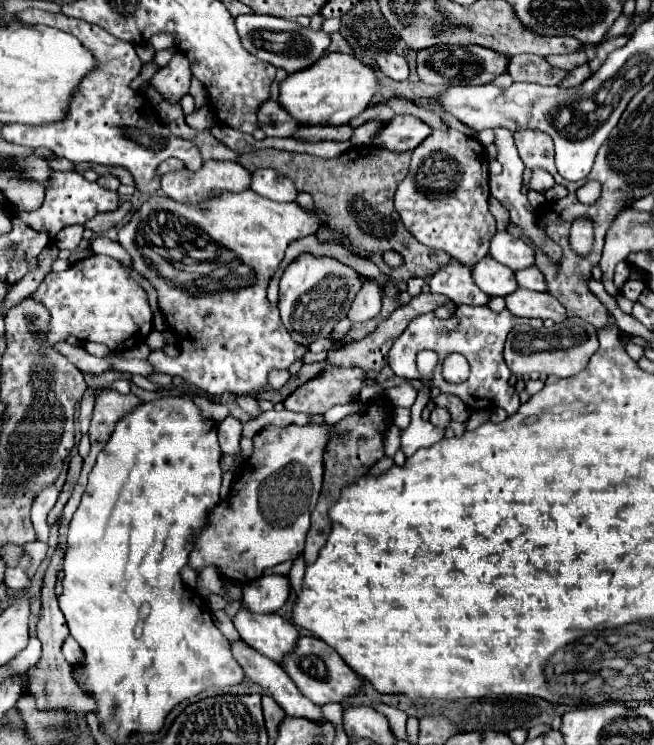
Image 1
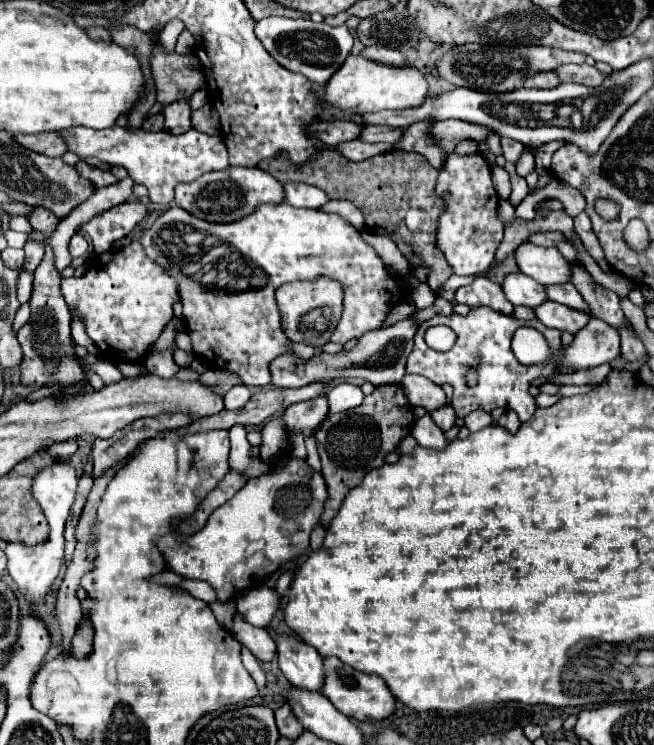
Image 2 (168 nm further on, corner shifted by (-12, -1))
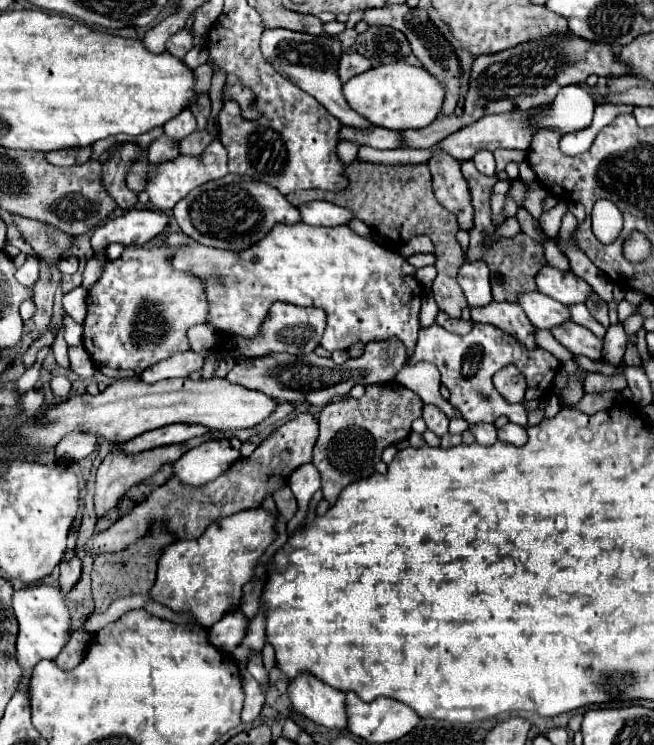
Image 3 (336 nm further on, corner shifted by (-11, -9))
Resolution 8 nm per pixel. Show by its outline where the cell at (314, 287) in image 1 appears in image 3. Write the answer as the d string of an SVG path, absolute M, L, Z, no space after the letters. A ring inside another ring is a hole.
M277 301L271 305L271 311L263 323L263 339L255 339L255 343L243 343L243 339L235 339L235 343L229 343L229 351L233 357L245 355L245 357L263 357L271 351L285 351L291 355L307 355L311 353L325 331L327 315L319 307L299 307L291 303Z

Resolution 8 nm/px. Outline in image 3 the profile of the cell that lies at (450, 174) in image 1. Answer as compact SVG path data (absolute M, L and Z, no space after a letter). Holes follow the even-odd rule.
M465 257L457 273L457 283L461 285L471 307L483 307L493 301L489 287L489 267L485 261L469 261Z

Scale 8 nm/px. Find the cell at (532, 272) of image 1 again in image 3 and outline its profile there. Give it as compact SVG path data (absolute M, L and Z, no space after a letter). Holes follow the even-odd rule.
M575 303L575 305L571 305L571 307L569 307L569 313L571 313L571 321L575 321L575 323L587 327L587 329L591 329L597 337L603 337L603 335L605 335L605 327L591 317L589 309L585 307L585 303Z

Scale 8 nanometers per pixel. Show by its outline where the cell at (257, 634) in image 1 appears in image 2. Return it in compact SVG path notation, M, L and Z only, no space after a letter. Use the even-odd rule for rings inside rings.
M278 635L276 643L280 669L288 683L304 691L320 691L326 679L322 655L294 635Z

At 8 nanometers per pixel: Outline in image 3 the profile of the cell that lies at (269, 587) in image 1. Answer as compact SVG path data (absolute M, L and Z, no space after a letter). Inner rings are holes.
M241 609L227 613L219 623L209 629L211 643L225 653L231 653L247 635L247 617Z

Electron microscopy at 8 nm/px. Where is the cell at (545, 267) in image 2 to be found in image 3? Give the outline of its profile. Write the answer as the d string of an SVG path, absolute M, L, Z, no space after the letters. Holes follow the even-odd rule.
M545 265L539 269L539 273L535 275L535 283L543 295L563 305L585 303L585 299L591 293L591 287L573 271L561 271L551 265Z

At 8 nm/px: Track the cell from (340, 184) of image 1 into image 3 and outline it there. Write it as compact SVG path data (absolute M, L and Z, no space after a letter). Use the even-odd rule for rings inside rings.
M355 159L345 169L345 175L347 175L347 187L341 191L305 189L305 191L289 193L287 201L295 207L315 201L315 199L343 205L349 211L353 211L355 217L367 223L377 235L381 235L393 245L405 245L415 235L427 235L435 245L435 259L437 259L435 267L439 271L435 279L435 287L433 287L433 297L441 311L445 311L453 319L459 319L461 311L469 307L455 279L459 263L463 263L463 249L455 239L455 233L459 231L459 223L451 211L447 211L441 203L437 203L431 189L431 173L427 169L427 163L407 163L407 165L385 167L385 165L361 163L359 159Z

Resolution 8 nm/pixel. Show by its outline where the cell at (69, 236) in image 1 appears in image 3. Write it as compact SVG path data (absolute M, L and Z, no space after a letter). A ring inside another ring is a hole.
M69 255L69 257L65 257L65 259L61 259L61 261L57 263L57 269L59 269L61 273L75 273L75 271L79 269L79 259L73 257L73 255Z

